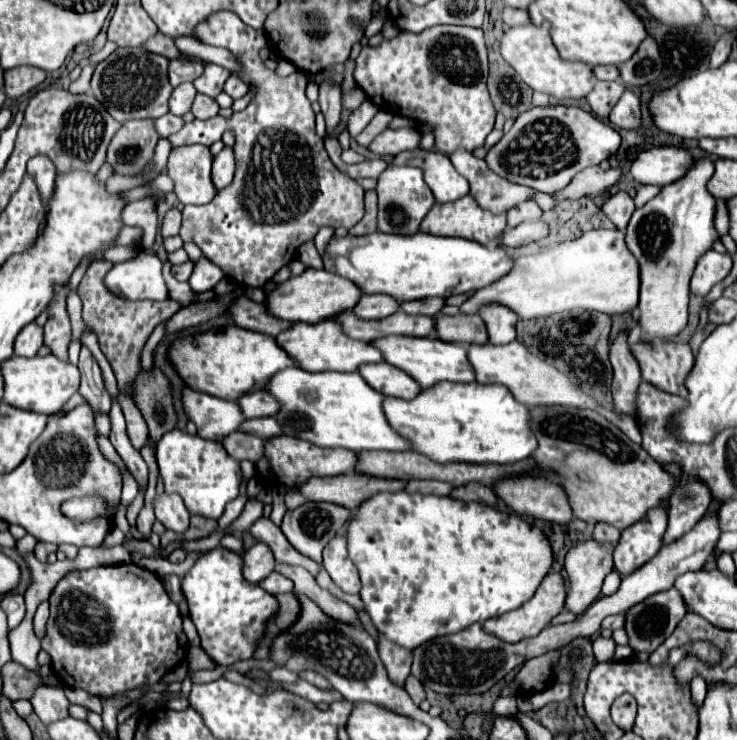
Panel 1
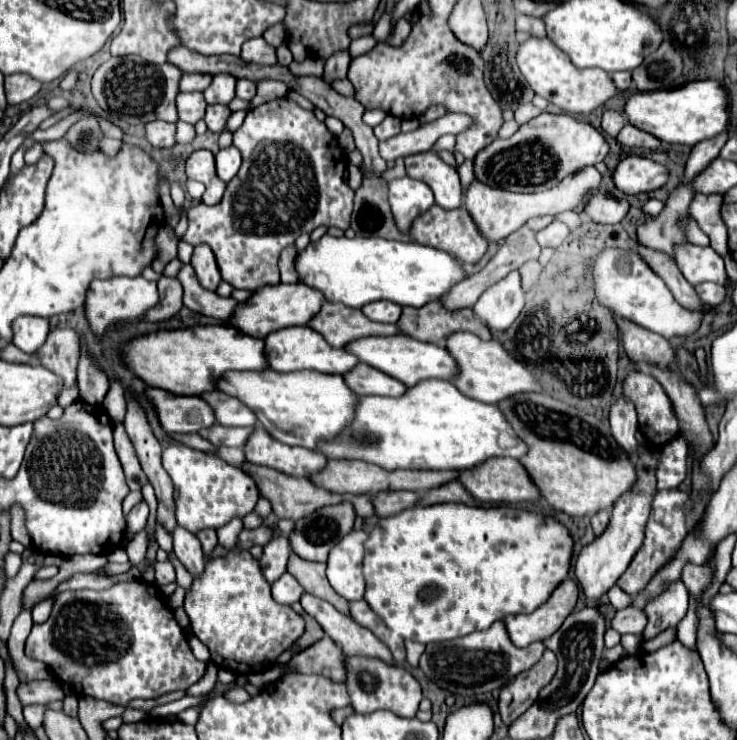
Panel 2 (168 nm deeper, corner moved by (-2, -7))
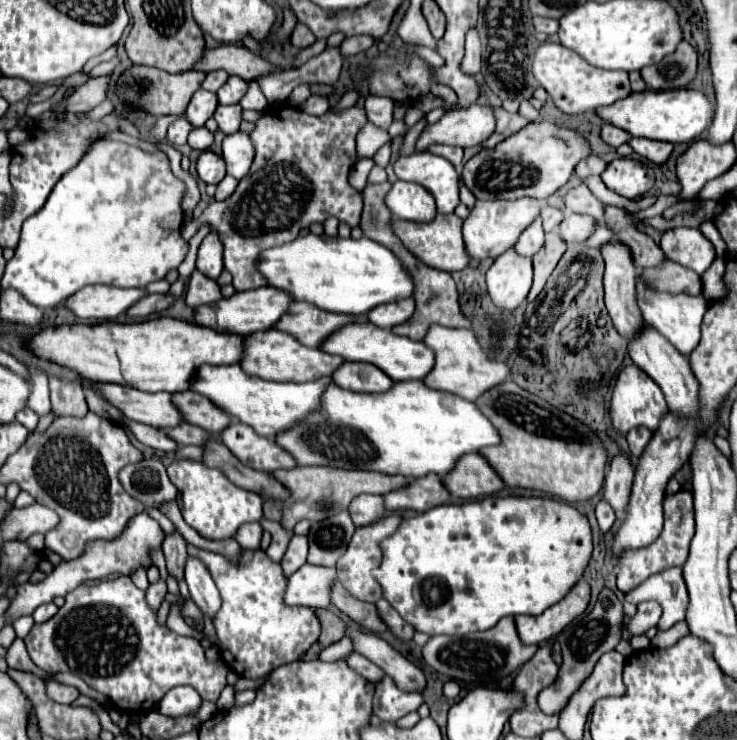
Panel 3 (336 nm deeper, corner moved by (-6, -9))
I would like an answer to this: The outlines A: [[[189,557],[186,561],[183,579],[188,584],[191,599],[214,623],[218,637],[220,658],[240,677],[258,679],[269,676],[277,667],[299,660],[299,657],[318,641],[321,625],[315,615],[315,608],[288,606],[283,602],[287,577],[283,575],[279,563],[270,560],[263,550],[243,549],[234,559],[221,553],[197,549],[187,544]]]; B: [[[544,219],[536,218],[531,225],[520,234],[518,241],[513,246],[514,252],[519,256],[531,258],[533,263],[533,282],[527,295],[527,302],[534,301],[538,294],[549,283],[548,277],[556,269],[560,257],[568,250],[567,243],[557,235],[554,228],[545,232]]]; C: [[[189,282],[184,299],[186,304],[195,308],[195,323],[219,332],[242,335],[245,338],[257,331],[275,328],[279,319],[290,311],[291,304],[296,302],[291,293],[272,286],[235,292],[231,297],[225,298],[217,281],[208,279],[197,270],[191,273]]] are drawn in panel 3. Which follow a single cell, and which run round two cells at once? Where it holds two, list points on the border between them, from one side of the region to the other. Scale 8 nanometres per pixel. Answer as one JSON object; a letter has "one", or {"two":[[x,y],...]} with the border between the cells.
{"A":{"two":[[189,556],[195,555],[203,563],[218,590],[220,606],[212,618]]},"B":{"two":[[545,232],[541,247],[530,257]]},"C":{"two":[[224,298],[209,303],[195,308]]}}

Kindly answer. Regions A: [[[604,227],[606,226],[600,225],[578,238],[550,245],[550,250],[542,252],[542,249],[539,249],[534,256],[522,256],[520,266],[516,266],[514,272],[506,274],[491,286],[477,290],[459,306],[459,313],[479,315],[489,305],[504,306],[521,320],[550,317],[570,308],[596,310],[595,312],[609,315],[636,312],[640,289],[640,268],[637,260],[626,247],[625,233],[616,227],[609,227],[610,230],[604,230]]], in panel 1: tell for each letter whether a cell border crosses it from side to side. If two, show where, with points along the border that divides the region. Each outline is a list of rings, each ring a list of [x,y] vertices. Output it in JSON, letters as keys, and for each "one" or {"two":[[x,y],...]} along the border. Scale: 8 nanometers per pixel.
{"A":"one"}

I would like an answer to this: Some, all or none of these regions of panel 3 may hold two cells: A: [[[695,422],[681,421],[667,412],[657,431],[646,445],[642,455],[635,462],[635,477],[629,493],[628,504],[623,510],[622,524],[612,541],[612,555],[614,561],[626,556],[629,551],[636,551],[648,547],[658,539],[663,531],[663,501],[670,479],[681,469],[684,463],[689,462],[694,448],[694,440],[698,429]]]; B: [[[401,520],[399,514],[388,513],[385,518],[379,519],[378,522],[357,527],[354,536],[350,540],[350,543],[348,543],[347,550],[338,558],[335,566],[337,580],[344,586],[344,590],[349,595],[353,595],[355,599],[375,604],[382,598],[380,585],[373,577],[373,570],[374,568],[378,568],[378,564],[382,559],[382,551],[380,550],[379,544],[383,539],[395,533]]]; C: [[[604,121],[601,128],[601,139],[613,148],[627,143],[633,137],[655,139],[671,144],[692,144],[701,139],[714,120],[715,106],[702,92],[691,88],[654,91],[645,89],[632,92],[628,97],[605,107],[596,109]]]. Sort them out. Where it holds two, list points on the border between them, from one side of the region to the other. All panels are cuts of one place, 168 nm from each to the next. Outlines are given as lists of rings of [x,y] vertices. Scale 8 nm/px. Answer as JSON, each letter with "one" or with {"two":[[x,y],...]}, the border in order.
{"A":"one","B":"one","C":{"two":[[604,122],[620,126],[632,135]]}}

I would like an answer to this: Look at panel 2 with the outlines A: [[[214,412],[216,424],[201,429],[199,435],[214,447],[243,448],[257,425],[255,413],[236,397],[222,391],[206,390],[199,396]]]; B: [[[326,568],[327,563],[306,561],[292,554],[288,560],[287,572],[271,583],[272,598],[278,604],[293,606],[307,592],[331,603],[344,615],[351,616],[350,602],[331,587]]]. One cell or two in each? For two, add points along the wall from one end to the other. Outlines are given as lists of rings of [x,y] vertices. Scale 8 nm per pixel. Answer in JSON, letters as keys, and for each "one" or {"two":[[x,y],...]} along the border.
{"A":{"two":[[216,424],[225,426],[254,426]]},"B":{"two":[[286,572],[290,572],[305,591]]}}

